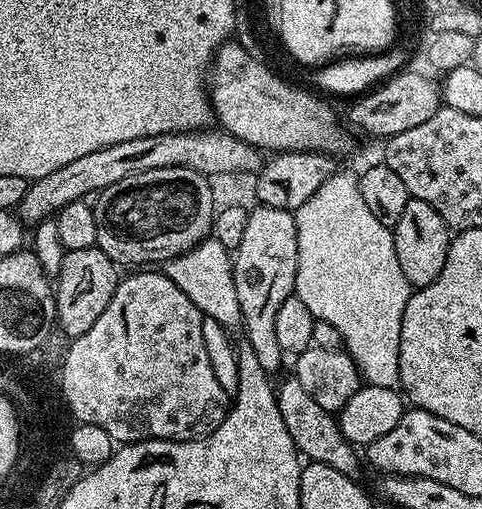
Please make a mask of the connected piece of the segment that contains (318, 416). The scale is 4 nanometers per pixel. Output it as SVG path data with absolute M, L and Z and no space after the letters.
M287 377L276 387L278 396L278 408L280 417L284 417L284 426L288 428L288 433L292 436L292 441L296 445L299 456L305 457L312 463L323 463L340 473L344 473L348 478L357 480L358 476L358 455L355 444L350 443L344 437L340 429L337 418L331 412L324 410L311 395L304 390L304 385L293 377Z

